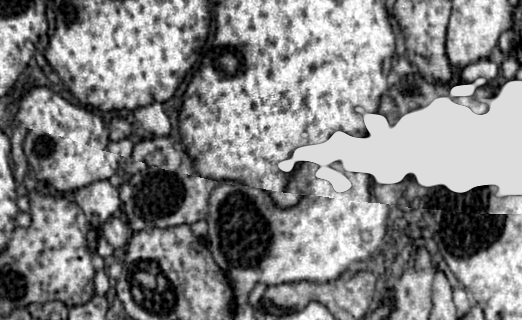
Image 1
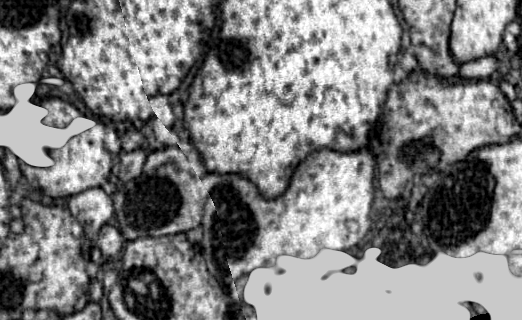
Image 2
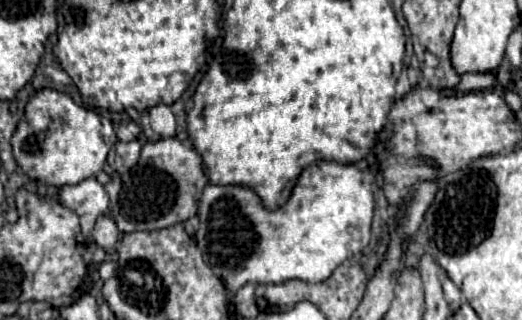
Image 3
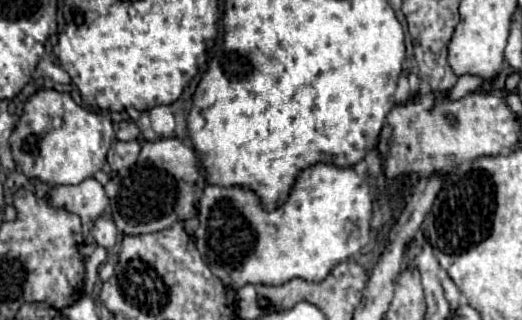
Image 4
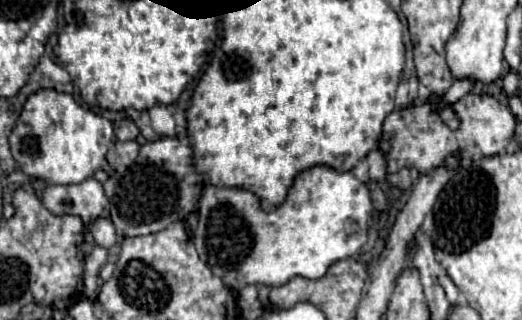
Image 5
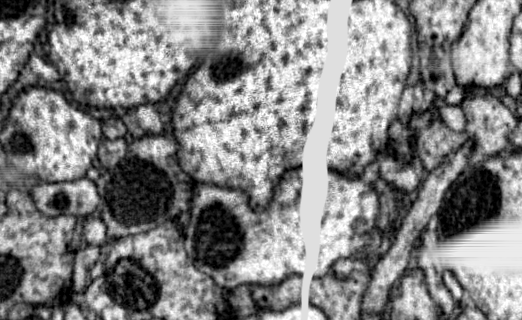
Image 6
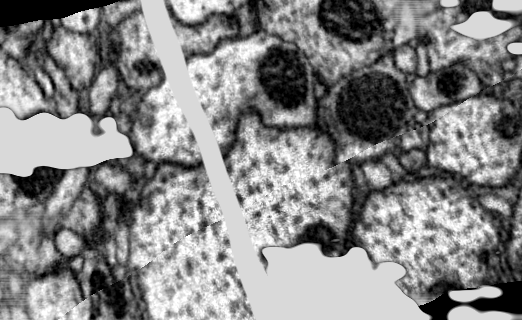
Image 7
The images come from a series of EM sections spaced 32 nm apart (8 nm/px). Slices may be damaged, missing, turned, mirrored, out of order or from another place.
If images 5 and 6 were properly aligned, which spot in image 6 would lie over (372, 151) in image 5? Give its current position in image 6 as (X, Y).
(379, 152)

